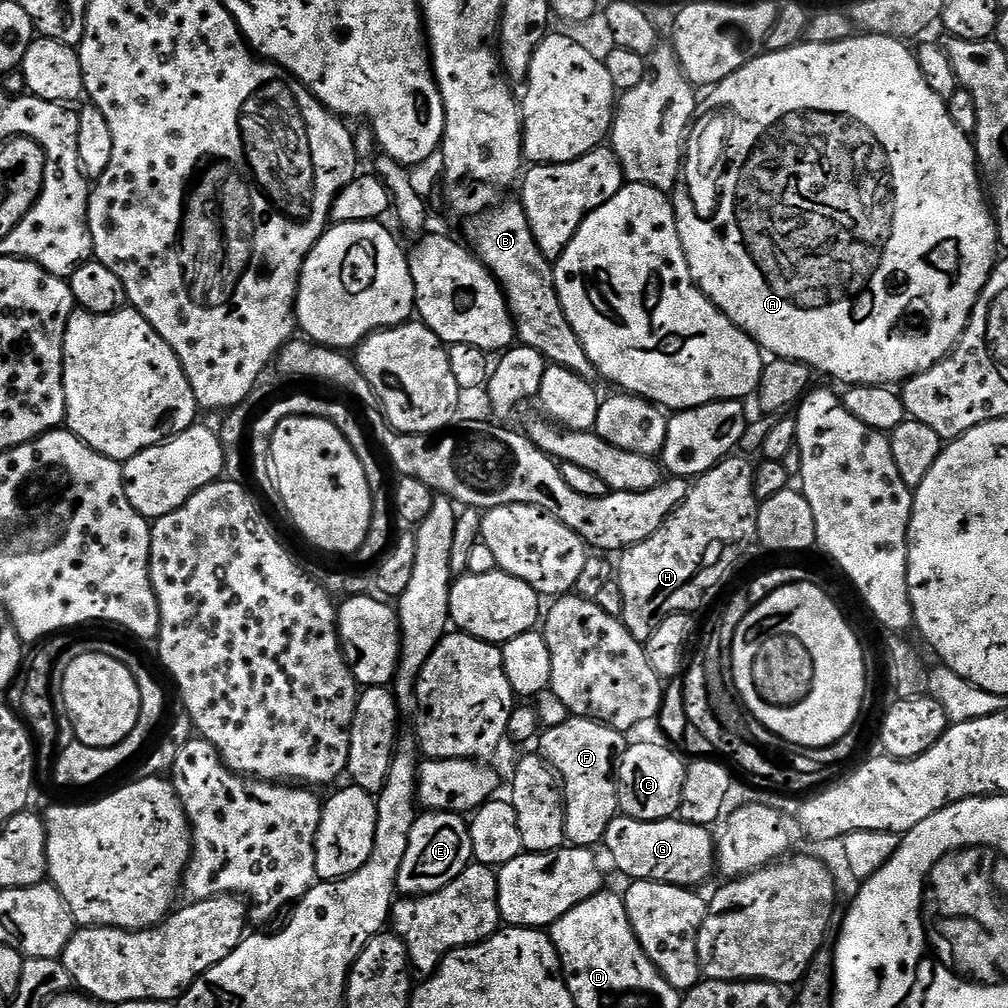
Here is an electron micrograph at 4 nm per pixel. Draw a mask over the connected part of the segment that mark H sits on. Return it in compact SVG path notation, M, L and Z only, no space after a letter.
M733 454L715 464L705 476L695 477L686 498L680 503L678 510L670 514L668 521L654 534L650 534L646 542L635 544L619 557L618 583L624 607L622 619L636 640L646 642L650 634L654 634L654 630L658 630L658 626L662 626L662 622L674 614L695 613L700 599L711 588L716 588L723 582L724 575L735 566L744 547L756 540L756 468L748 460L751 459L747 455Z

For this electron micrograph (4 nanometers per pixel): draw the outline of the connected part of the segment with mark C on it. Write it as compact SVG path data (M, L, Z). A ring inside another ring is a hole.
M636 742L629 743L626 754L618 762L618 783L620 786L620 812L623 815L634 818L635 820L670 820L673 819L680 811L680 803L682 802L682 786L684 785L684 769L686 767L685 761L680 761L680 756L667 743L659 742L660 744L636 744Z

